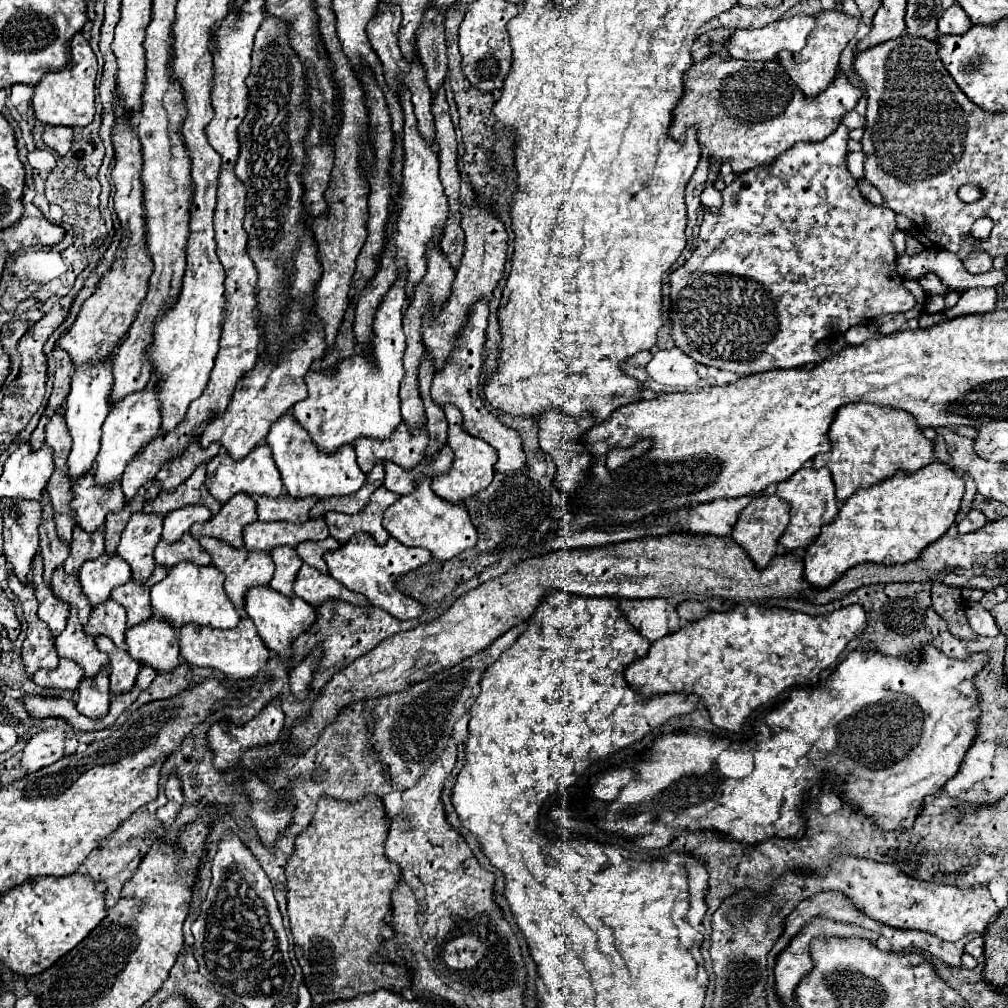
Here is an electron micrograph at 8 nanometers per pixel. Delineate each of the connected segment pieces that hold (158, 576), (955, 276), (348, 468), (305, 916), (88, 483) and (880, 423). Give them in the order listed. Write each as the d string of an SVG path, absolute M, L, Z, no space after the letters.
M157 565L155 571L151 573L151 577L145 583L139 581L129 581L125 585L119 585L117 589L113 589L111 597L121 603L127 609L127 627L139 625L143 621L147 621L153 613L151 613L151 601L149 601L149 591L155 583L159 583L163 577L167 575L167 569L163 565Z
M925 249L915 255L899 255L897 271L903 279L916 280L920 275L935 273L949 289L969 289L969 287L997 287L1007 281L1005 269L990 271L980 275L965 273L961 259L945 249Z
M285 413L281 421L275 421L267 435L267 445L273 451L273 459L281 471L283 487L291 497L333 497L351 495L365 483L365 473L355 461L355 449L351 445L339 447L335 453L323 453L311 441L309 433L295 421L291 413Z
M369 793L353 803L337 801L333 797L321 797L309 827L295 839L295 849L285 863L289 899L287 911L295 939L295 955L303 969L305 983L313 995L315 1005L353 999L359 993L373 993L377 989L401 991L411 987L411 973L405 965L371 963L371 955L383 947L379 933L383 919L391 909L391 893L399 881L399 867L385 855L387 833L389 819L383 799Z
M93 473L79 477L79 481L73 483L73 491L75 499L71 507L75 511L77 525L89 533L105 523L107 513L117 513L125 505L119 481L113 481L113 485L97 485Z
M849 403L839 407L829 429L829 439L831 451L817 455L813 467L827 467L831 471L839 501L845 501L861 487L893 477L899 469L915 473L935 461L933 441L921 435L921 429L909 413L871 403Z

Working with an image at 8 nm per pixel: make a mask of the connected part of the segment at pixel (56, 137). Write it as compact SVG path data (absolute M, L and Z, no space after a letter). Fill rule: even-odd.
M45 125L43 143L49 149L57 151L59 155L65 155L71 149L71 139L73 139L73 131L69 127L51 127L51 125Z

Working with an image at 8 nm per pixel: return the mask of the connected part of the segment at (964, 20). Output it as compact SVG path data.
M955 3L953 7L949 7L937 21L937 29L939 33L943 35L961 35L961 33L967 33L969 29L973 27L971 19L963 13L963 9Z

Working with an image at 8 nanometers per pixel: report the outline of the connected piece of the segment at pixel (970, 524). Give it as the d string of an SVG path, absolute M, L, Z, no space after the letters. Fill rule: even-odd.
M971 509L971 511L967 513L967 517L965 517L963 521L959 521L957 529L959 529L959 533L971 533L971 531L975 531L975 529L983 527L985 523L987 523L985 515L983 515L981 511L975 511L975 509Z

